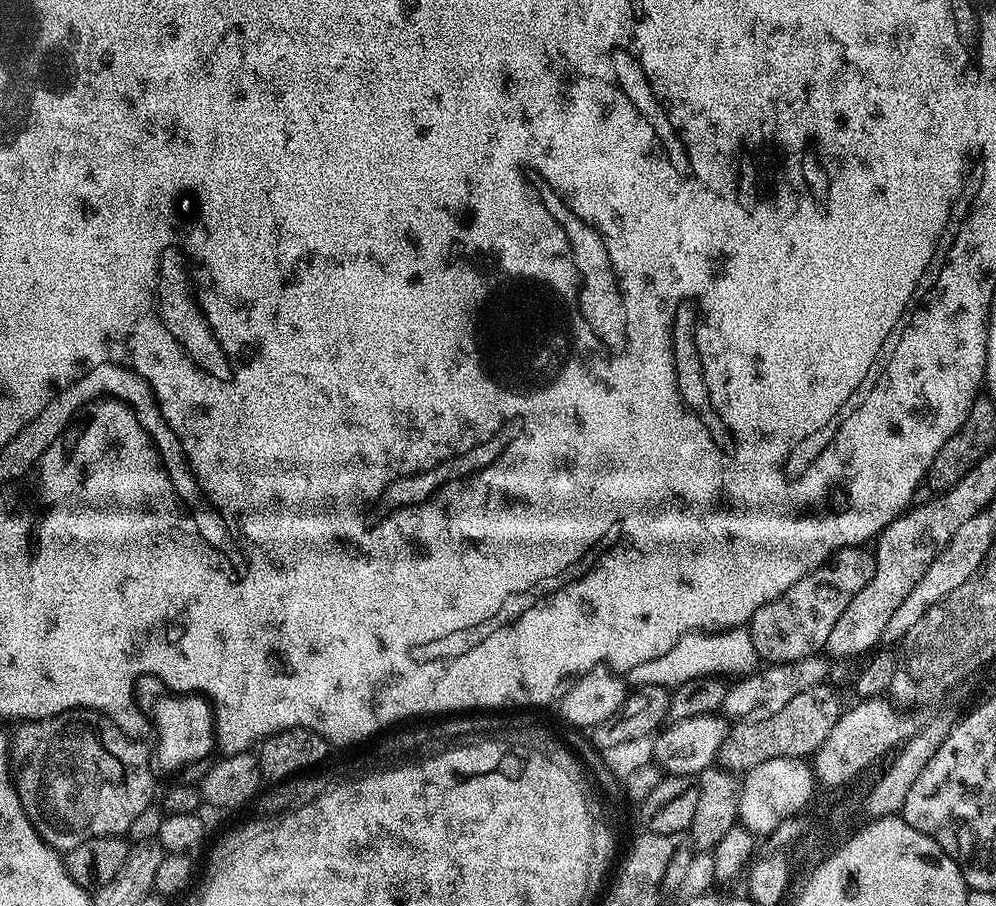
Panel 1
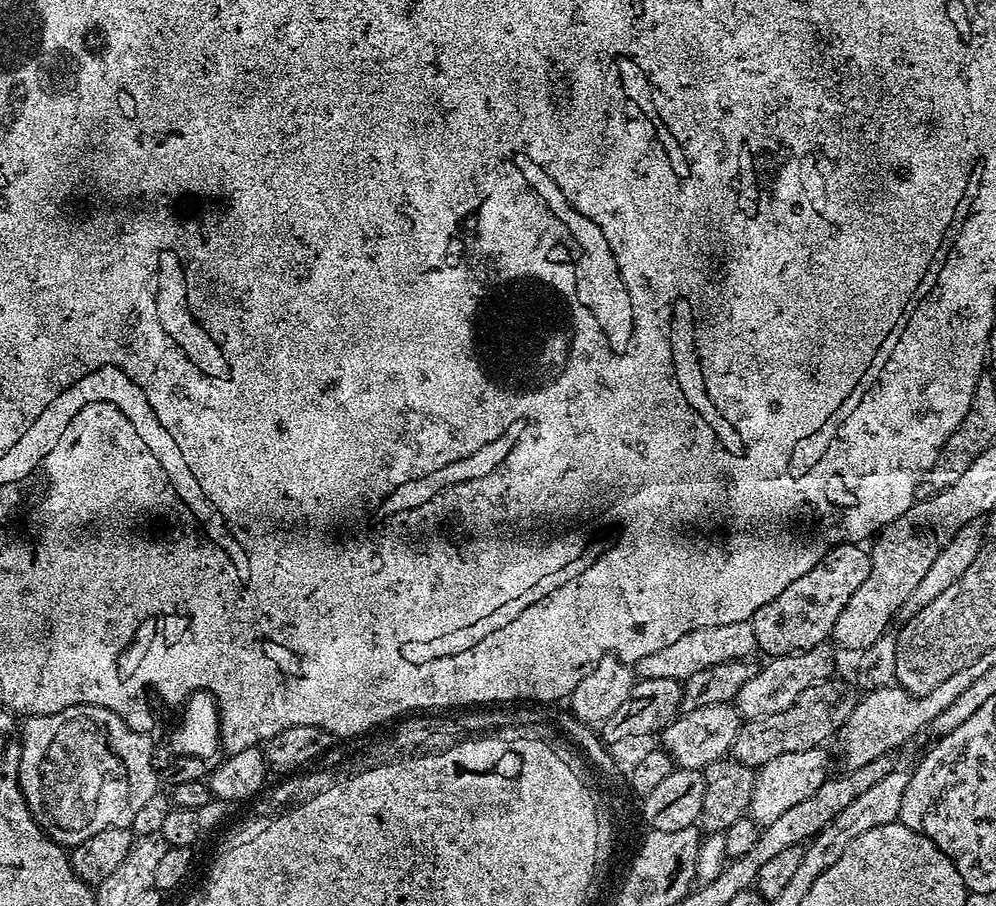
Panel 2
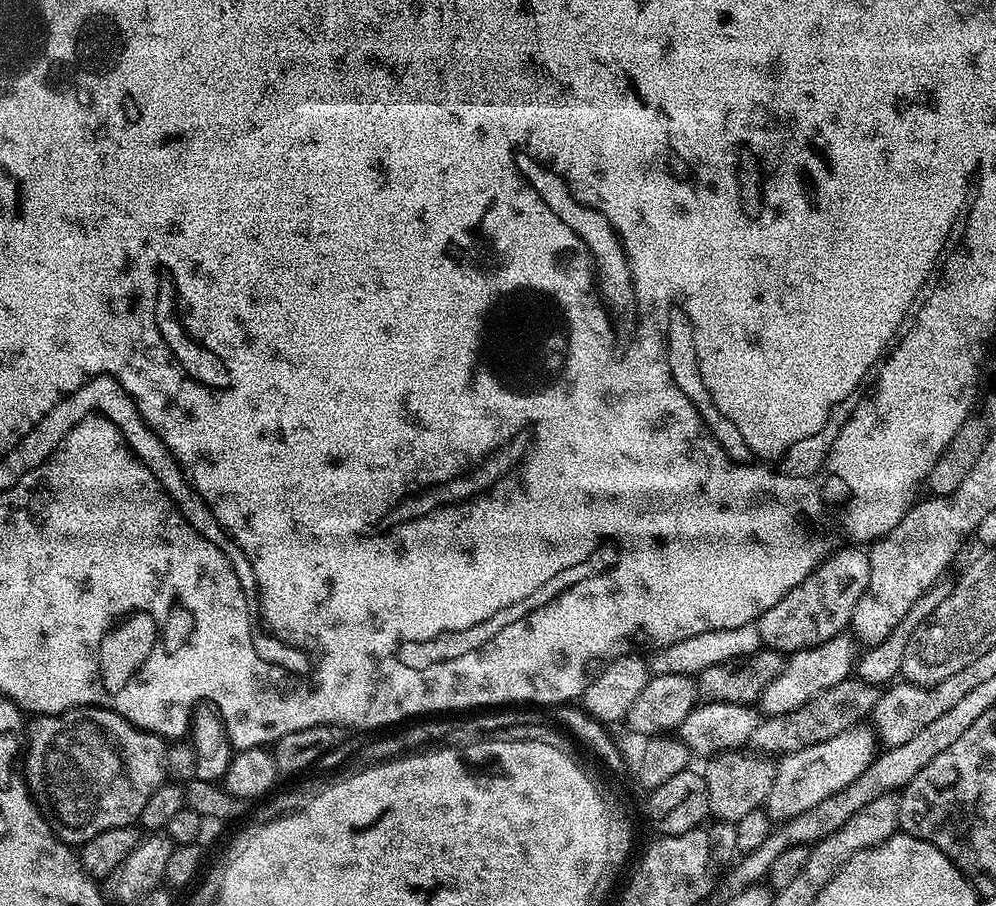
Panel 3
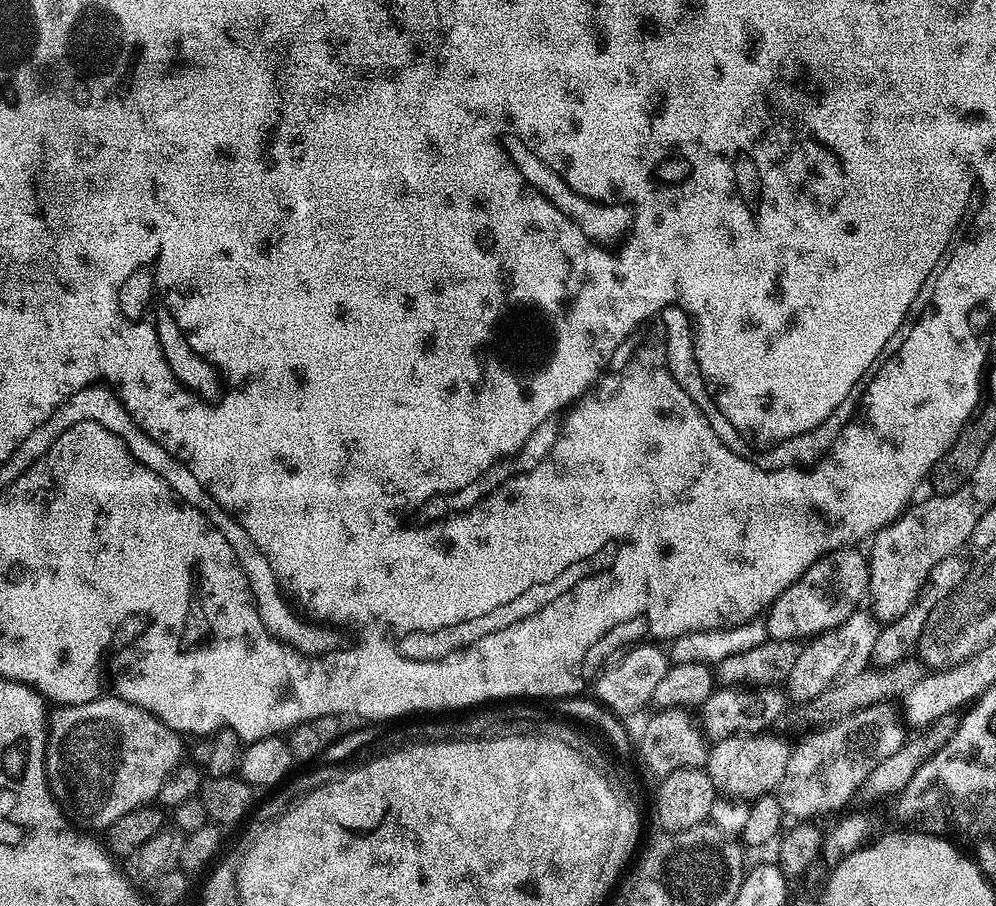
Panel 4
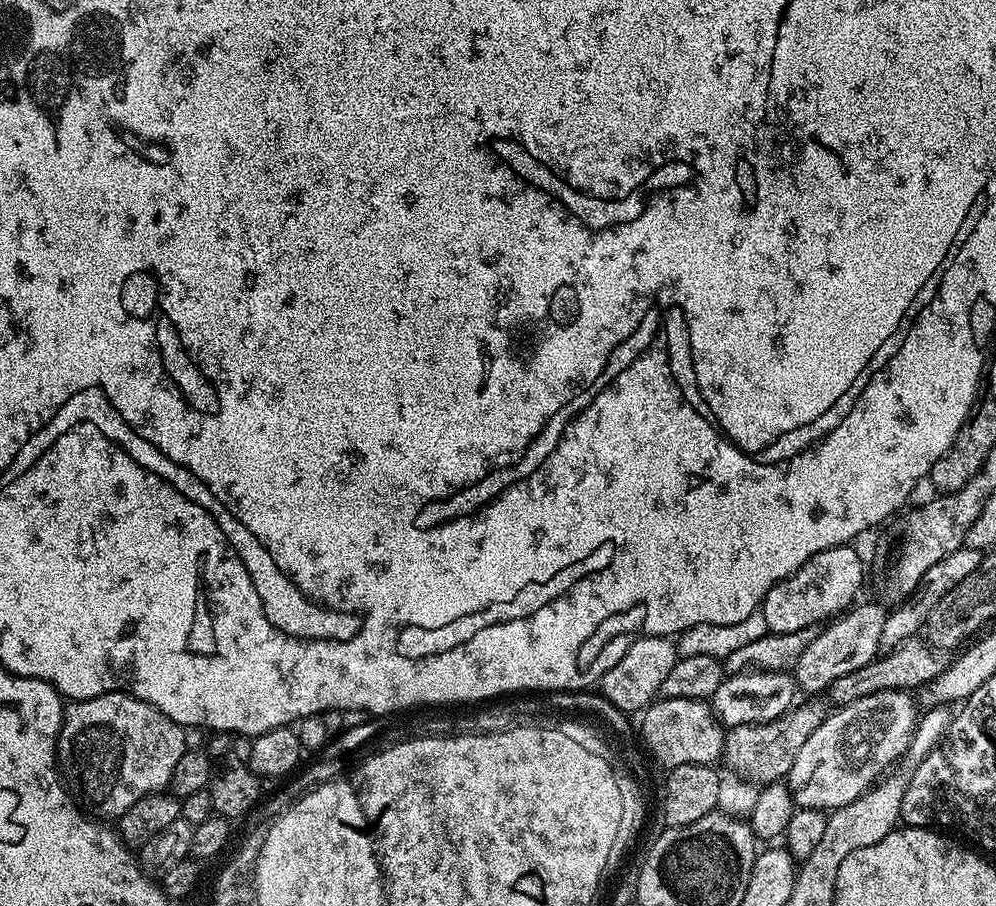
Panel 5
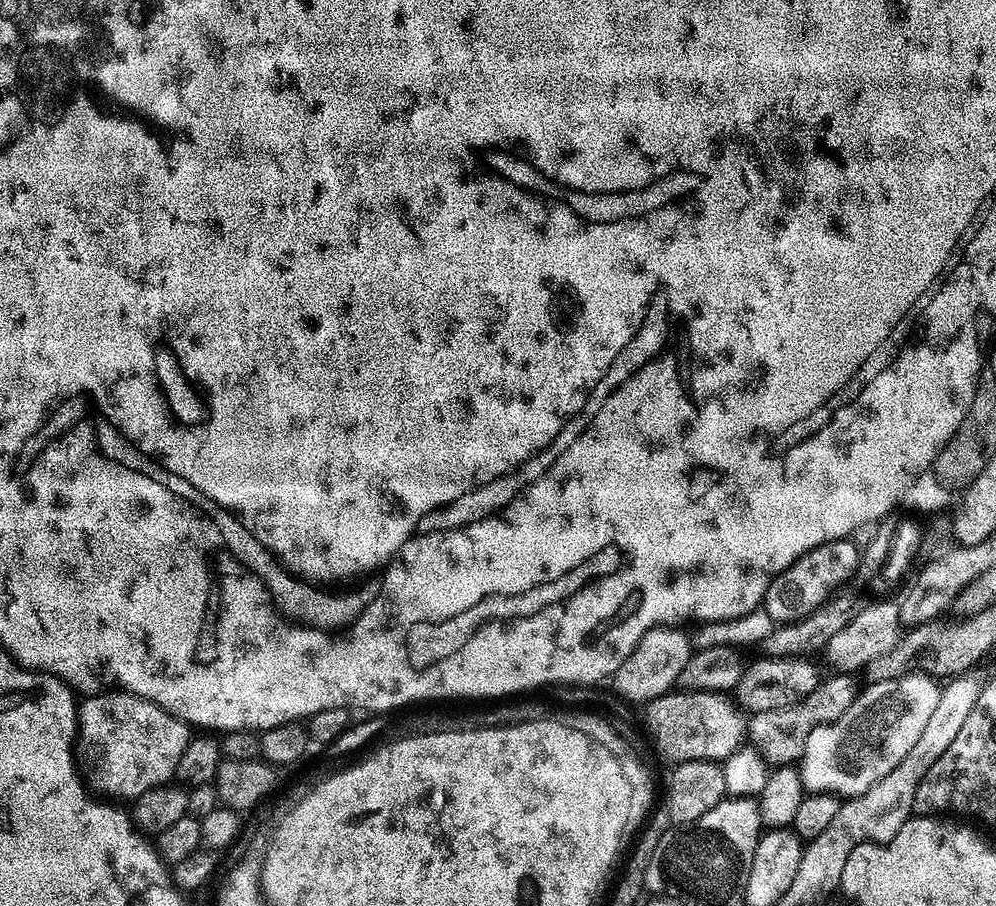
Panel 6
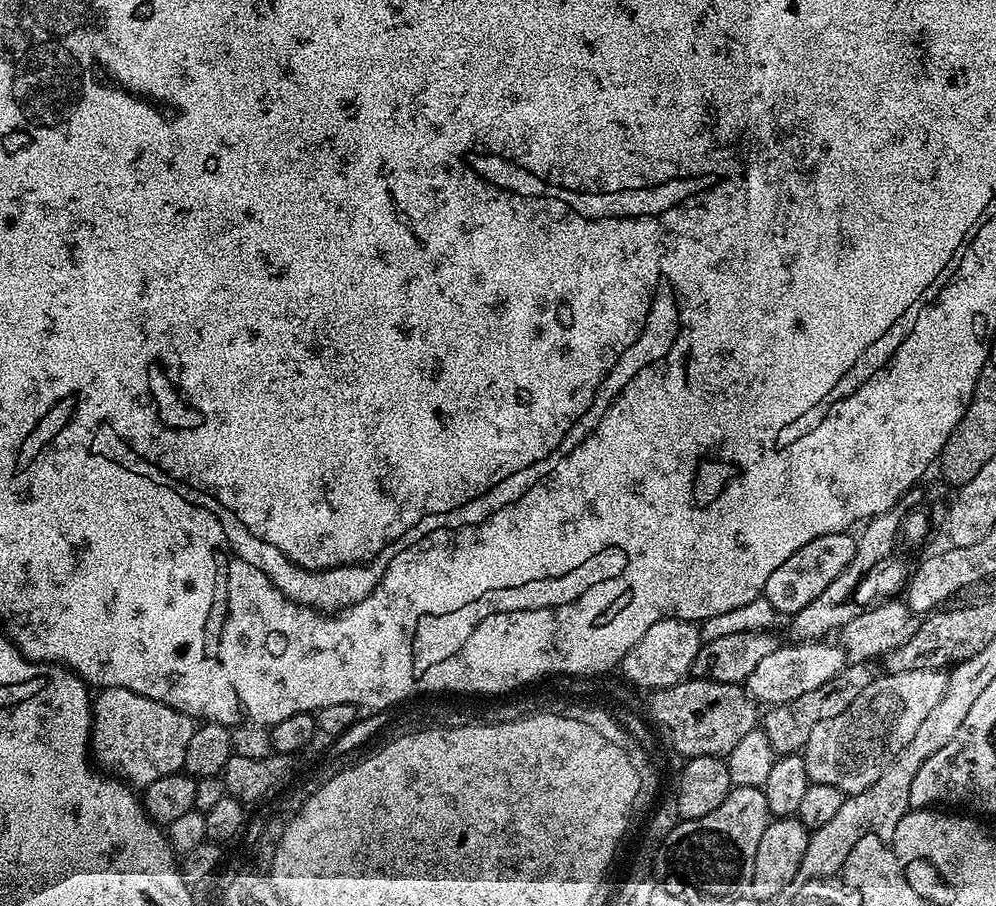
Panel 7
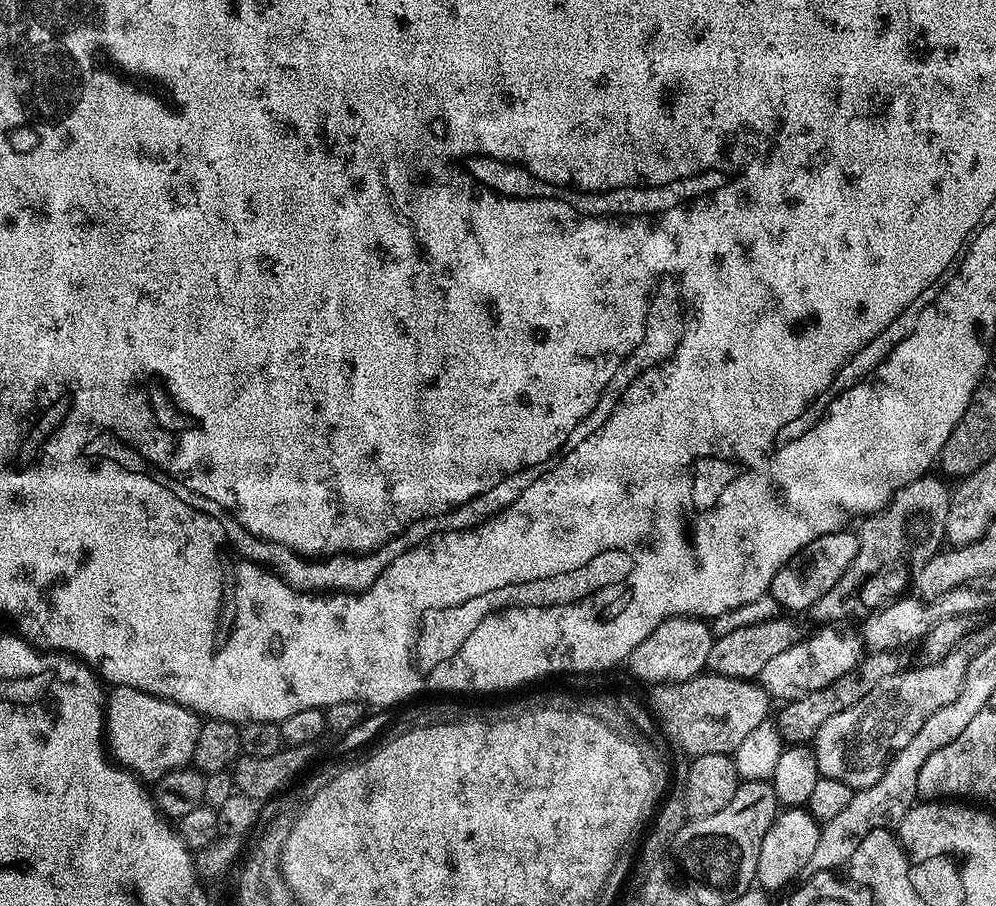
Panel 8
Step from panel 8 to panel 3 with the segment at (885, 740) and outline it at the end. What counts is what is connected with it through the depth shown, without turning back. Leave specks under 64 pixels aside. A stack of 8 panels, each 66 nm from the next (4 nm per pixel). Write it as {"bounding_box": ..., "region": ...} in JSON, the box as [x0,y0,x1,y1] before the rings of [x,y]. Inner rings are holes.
{"bounding_box":[766,722,878,822],"region":[[[864,722],[842,730],[842,734],[834,738],[826,738],[826,742],[818,742],[797,752],[781,755],[776,766],[774,786],[770,786],[766,801],[768,815],[773,821],[783,822],[817,806],[818,802],[842,790],[862,774],[877,755],[878,733],[875,727]]]}

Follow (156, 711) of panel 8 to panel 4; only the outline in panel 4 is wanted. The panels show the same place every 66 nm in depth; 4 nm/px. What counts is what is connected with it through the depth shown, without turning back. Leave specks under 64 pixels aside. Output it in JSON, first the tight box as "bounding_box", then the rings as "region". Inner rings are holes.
{"bounding_box":[44,694,184,834],"region":[[[105,694],[100,696],[97,700],[90,702],[82,702],[81,704],[65,704],[57,707],[49,715],[48,718],[48,741],[46,742],[46,750],[44,751],[44,769],[46,770],[46,778],[48,779],[48,789],[52,791],[52,796],[56,803],[65,810],[72,808],[71,815],[77,816],[80,819],[79,827],[87,830],[92,834],[100,834],[108,829],[111,824],[118,822],[118,818],[122,818],[126,814],[130,814],[130,810],[138,810],[145,806],[151,805],[155,801],[158,790],[162,790],[162,782],[166,782],[168,777],[174,769],[180,767],[182,757],[180,755],[184,752],[184,744],[181,733],[170,730],[170,726],[166,726],[154,714],[150,714],[146,710],[142,710],[138,706],[134,706],[125,700],[119,700],[117,696]]]}

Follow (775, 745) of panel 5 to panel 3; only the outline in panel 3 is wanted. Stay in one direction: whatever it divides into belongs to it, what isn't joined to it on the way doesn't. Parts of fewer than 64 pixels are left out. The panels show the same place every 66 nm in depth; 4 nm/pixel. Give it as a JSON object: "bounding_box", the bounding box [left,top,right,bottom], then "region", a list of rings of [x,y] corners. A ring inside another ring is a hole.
{"bounding_box":[703,750,777,821],"region":[[[755,750],[717,752],[703,765],[704,781],[708,787],[708,807],[717,821],[741,820],[750,810],[761,807],[774,786],[777,761],[771,755]]]}

